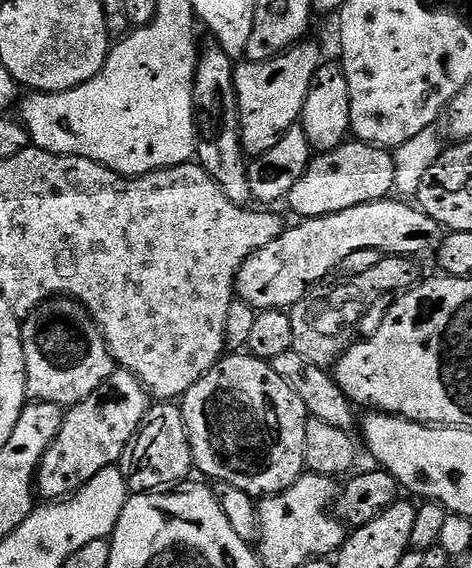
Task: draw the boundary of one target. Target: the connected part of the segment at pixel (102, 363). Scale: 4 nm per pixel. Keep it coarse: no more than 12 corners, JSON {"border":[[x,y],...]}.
{"border":[[58,296],[24,315],[25,393],[68,408],[112,376],[93,315]]}

